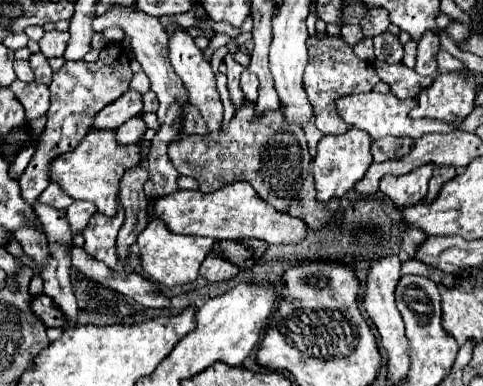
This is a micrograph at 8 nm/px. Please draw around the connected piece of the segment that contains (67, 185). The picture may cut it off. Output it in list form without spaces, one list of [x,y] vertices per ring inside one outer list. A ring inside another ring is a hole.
[[[92,130],[76,146],[76,150],[62,154],[50,164],[50,178],[62,186],[62,190],[74,200],[90,200],[98,206],[104,216],[114,216],[118,212],[118,192],[120,180],[126,170],[142,162],[142,152],[138,144],[122,146],[116,142],[114,130]]]

